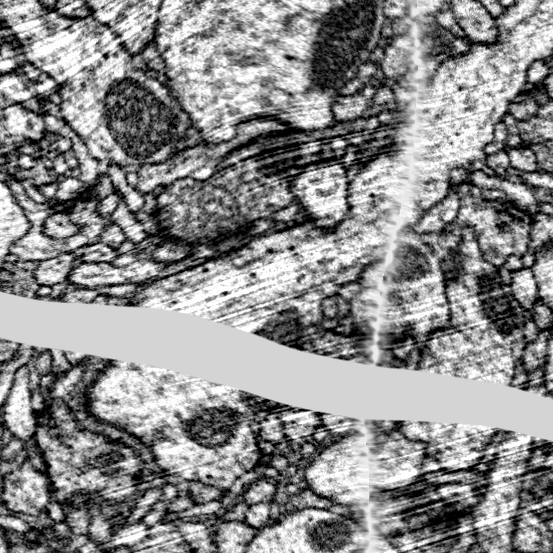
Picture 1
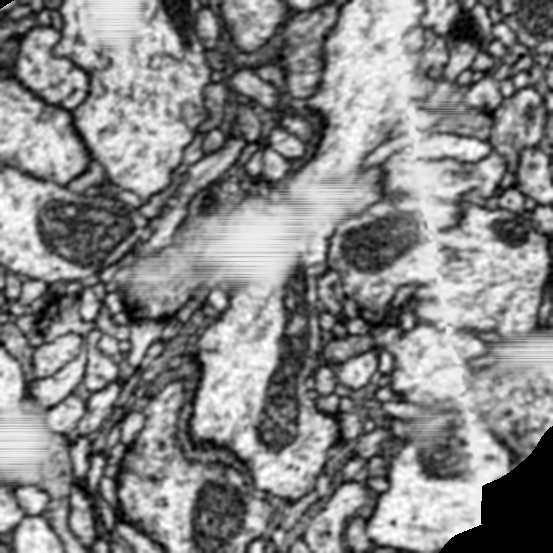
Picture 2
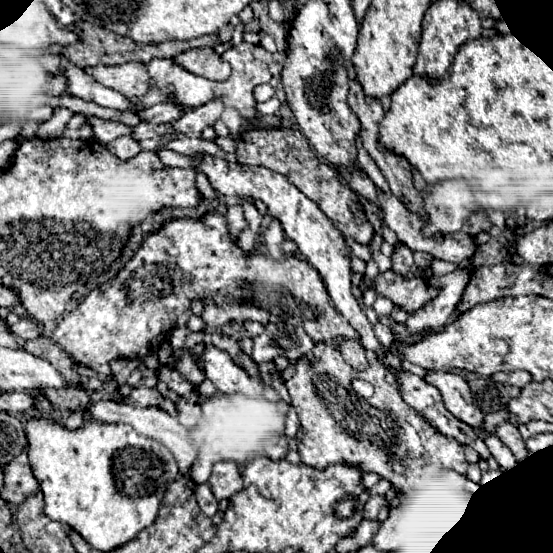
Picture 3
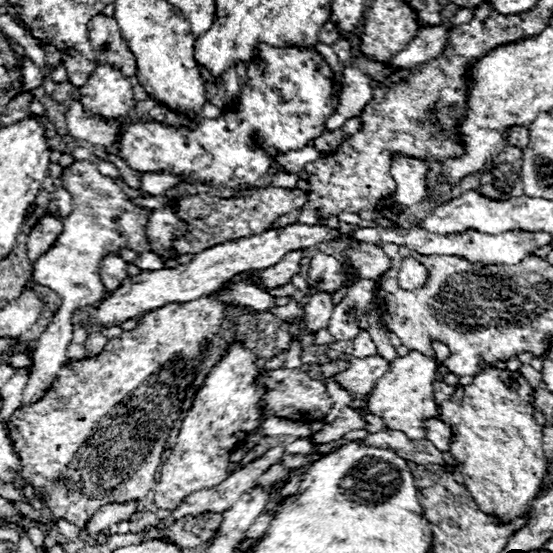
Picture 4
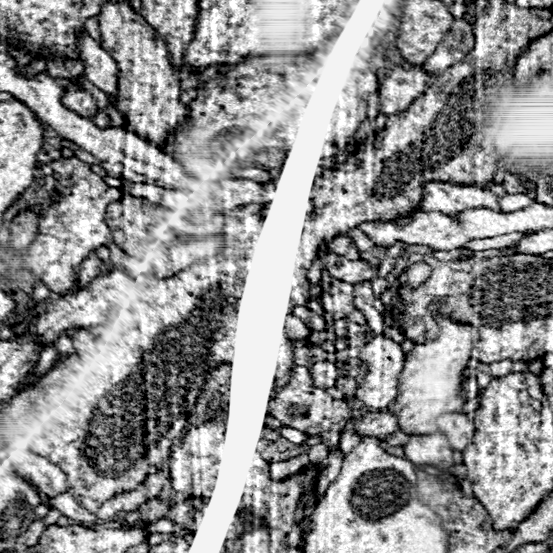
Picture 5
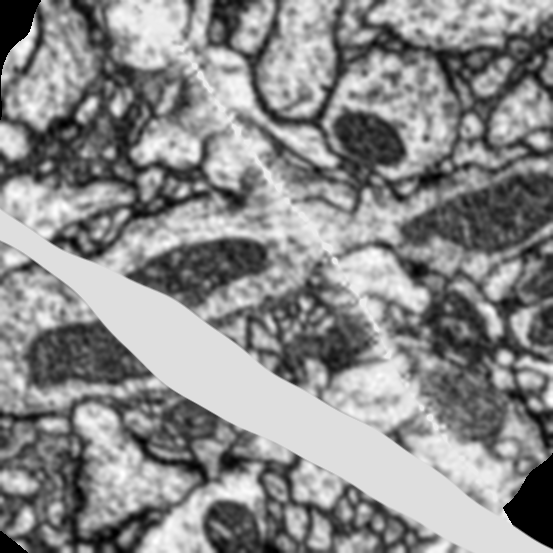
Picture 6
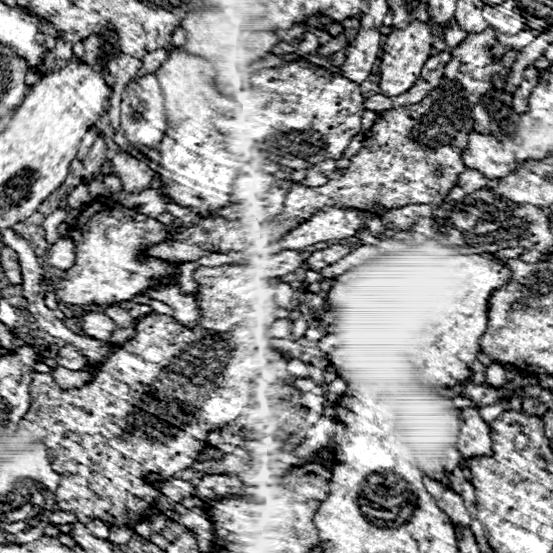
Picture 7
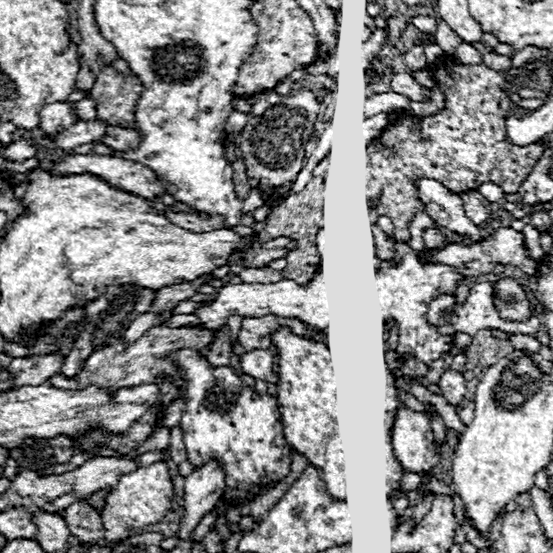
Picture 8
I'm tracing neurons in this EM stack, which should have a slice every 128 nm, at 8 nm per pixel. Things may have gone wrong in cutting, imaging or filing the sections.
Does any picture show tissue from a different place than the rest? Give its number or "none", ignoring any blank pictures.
none

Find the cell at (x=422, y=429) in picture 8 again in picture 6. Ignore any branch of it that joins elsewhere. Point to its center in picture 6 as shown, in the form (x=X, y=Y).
(x=256, y=20)

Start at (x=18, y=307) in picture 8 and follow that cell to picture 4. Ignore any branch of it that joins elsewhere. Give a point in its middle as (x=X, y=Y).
(x=405, y=397)

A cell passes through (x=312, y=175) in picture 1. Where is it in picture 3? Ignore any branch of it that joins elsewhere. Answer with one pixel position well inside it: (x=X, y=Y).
(x=319, y=243)

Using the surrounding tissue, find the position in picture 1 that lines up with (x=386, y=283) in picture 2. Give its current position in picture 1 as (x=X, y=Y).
(x=401, y=301)

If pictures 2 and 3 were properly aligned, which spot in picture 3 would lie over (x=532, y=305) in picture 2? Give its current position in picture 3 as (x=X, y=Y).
(x=266, y=535)

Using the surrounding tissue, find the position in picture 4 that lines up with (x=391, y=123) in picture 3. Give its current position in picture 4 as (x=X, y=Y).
(x=216, y=86)

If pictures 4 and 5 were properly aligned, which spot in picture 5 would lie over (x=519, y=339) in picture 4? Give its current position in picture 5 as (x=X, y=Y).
(x=540, y=323)

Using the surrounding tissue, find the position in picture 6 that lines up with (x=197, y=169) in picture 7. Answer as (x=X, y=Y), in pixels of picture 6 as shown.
(x=290, y=108)

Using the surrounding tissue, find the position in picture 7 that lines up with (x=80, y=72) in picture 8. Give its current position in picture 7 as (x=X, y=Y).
(x=473, y=489)

